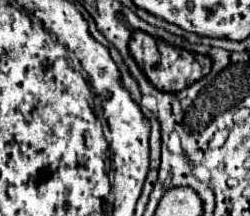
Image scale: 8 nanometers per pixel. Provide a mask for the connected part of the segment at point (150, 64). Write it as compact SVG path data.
M134 31L132 33L130 53L136 59L136 63L140 65L140 69L144 71L144 75L150 79L150 83L160 91L170 91L170 93L182 91L188 85L196 83L198 79L206 77L210 73L210 67L212 67L212 59L208 55L200 55L200 53L192 53L186 49L168 45L162 39L148 35L146 31Z

